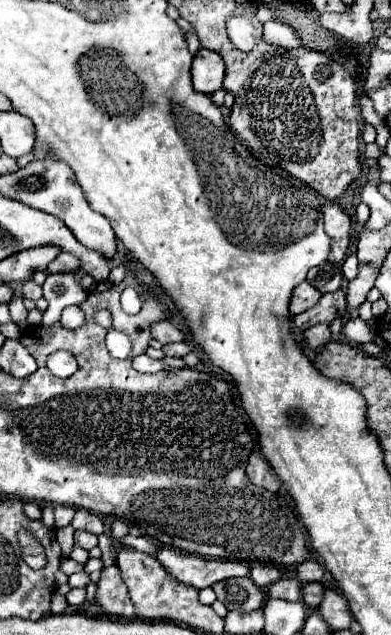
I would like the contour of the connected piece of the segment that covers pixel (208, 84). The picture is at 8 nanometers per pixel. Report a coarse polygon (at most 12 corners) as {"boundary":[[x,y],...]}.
{"boundary":[[199,47],[193,57],[193,87],[211,95],[223,87],[219,53]]}

